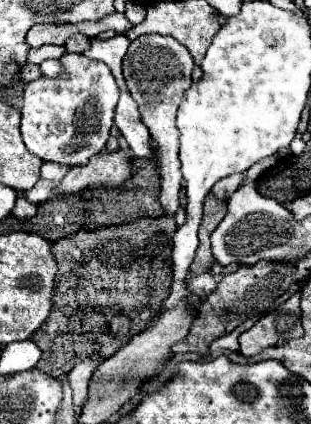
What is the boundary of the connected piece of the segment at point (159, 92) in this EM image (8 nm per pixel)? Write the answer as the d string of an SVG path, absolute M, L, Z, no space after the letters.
M142 35L136 37L122 63L124 79L130 89L130 95L140 107L144 125L150 129L152 145L158 155L158 167L162 175L162 191L160 191L160 205L166 215L176 215L180 201L180 161L178 161L178 129L176 129L176 113L184 99L184 91L192 85L190 73L192 73L194 61L192 55L188 55L188 49L178 43L174 37L162 37L162 35Z

